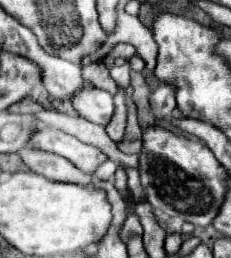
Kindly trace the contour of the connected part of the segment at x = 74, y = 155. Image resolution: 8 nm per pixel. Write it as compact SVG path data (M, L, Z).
M44 127L44 129L36 131L32 135L28 147L58 153L58 155L66 157L68 161L72 161L78 169L82 169L84 173L90 173L90 175L98 169L98 165L102 165L108 159L102 149L98 149L94 145L86 145L86 143L78 141L76 137L72 137L64 131L52 129L52 127Z

